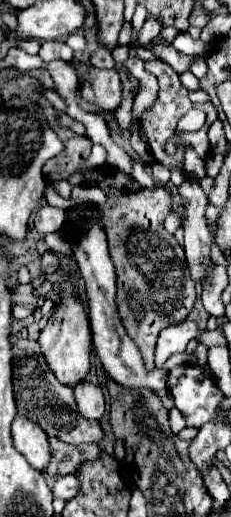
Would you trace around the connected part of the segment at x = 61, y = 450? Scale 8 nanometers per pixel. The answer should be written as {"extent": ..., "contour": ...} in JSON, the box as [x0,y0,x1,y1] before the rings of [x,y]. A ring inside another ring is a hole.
{"extent":[45,437,101,477],"contour":[[[49,437],[49,445],[51,445],[51,461],[45,467],[45,473],[51,477],[57,475],[67,475],[77,471],[85,461],[95,461],[101,455],[99,445],[81,445],[81,447],[73,447],[63,443],[57,437]]]}

